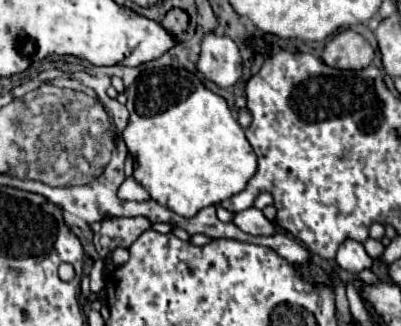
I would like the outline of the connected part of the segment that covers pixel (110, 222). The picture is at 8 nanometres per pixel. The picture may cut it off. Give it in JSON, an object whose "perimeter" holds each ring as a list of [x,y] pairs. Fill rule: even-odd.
{"perimeter":[[[106,217],[100,223],[100,231],[94,233],[94,247],[105,261],[112,249],[128,249],[134,239],[138,239],[140,233],[144,233],[146,229],[150,229],[150,221],[142,217]]]}

